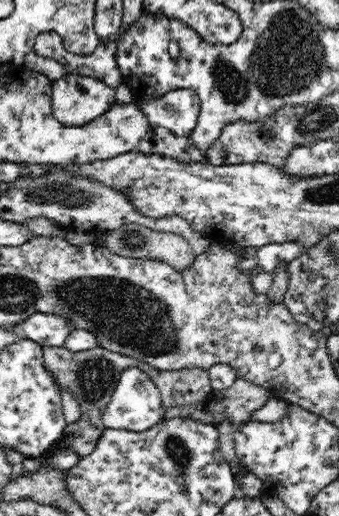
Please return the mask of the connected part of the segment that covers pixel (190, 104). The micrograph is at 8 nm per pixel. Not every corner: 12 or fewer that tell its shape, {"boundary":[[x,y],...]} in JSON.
{"boundary":[[189,89],[135,102],[149,119],[188,137],[200,113]]}

